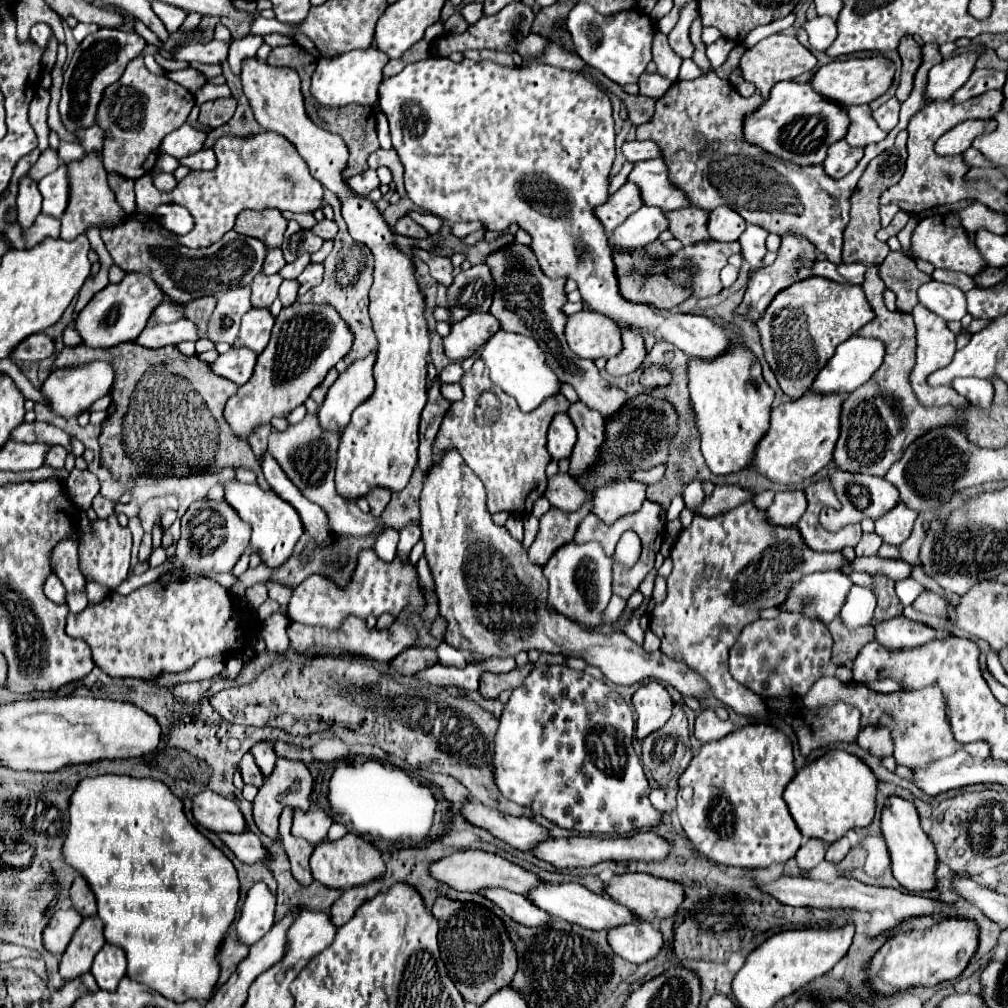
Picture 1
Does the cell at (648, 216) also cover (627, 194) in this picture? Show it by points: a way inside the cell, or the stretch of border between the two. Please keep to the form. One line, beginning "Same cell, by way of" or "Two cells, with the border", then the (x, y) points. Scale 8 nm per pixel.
Two cells, with the border (607, 236), (610, 236), (612, 231), (616, 230), (616, 227), (619, 227), (632, 213), (638, 211), (645, 204)

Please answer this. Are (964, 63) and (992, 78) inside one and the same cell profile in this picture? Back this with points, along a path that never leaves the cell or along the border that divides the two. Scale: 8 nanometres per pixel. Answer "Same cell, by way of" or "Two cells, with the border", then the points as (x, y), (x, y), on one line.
Two cells, with the border (949, 100), (966, 83), (974, 69)

